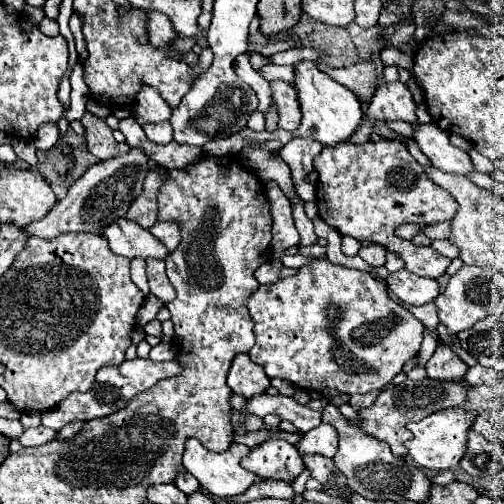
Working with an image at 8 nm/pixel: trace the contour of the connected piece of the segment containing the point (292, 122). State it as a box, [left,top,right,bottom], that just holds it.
[272,81,300,131]

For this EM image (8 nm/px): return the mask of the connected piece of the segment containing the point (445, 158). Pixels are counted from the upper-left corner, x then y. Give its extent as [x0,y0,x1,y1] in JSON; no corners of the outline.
[414,123,476,177]

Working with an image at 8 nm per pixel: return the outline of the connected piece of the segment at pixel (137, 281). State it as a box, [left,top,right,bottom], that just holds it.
[130,259,150,295]

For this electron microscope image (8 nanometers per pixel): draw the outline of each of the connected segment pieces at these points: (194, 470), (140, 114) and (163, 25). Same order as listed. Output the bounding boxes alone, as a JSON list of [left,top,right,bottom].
[[184,439,258,499],[134,87,172,125],[144,11,176,49]]

